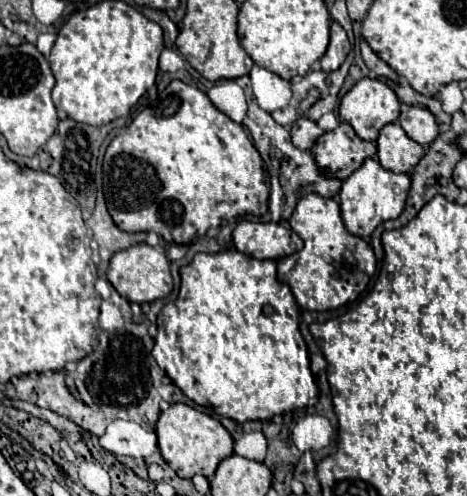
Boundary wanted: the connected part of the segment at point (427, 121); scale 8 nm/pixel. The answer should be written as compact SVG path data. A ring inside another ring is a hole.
M403 104L399 124L407 132L409 138L413 138L415 142L419 142L423 146L431 144L439 134L439 124L427 108L417 108L417 106Z

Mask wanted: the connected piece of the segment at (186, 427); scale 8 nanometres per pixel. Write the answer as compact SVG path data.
M173 404L165 412L161 412L155 432L161 456L181 478L203 474L207 480L211 480L219 462L233 454L233 436L227 432L227 428L219 420L187 404Z

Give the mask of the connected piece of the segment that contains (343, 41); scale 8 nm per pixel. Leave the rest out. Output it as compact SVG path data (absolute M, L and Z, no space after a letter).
M333 22L331 24L331 42L329 42L325 56L321 58L321 70L323 72L335 72L345 62L349 50L351 50L351 44L347 40L345 30L337 22Z

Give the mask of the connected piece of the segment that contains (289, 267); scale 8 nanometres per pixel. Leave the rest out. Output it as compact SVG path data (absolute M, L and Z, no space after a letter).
M319 194L301 198L289 220L289 226L303 238L305 246L295 254L277 260L277 272L281 282L291 286L293 296L301 308L339 308L355 300L369 286L369 280L375 274L373 248L363 238L345 230L339 204L333 198L321 198Z

